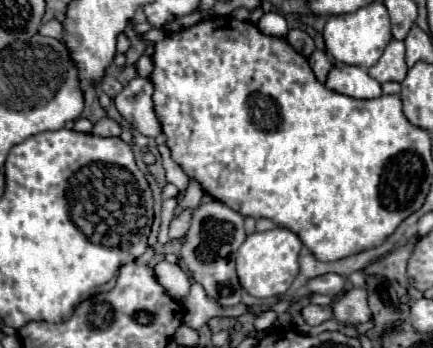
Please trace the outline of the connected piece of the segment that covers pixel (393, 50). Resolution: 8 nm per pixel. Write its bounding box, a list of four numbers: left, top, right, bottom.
[368,40,408,84]

